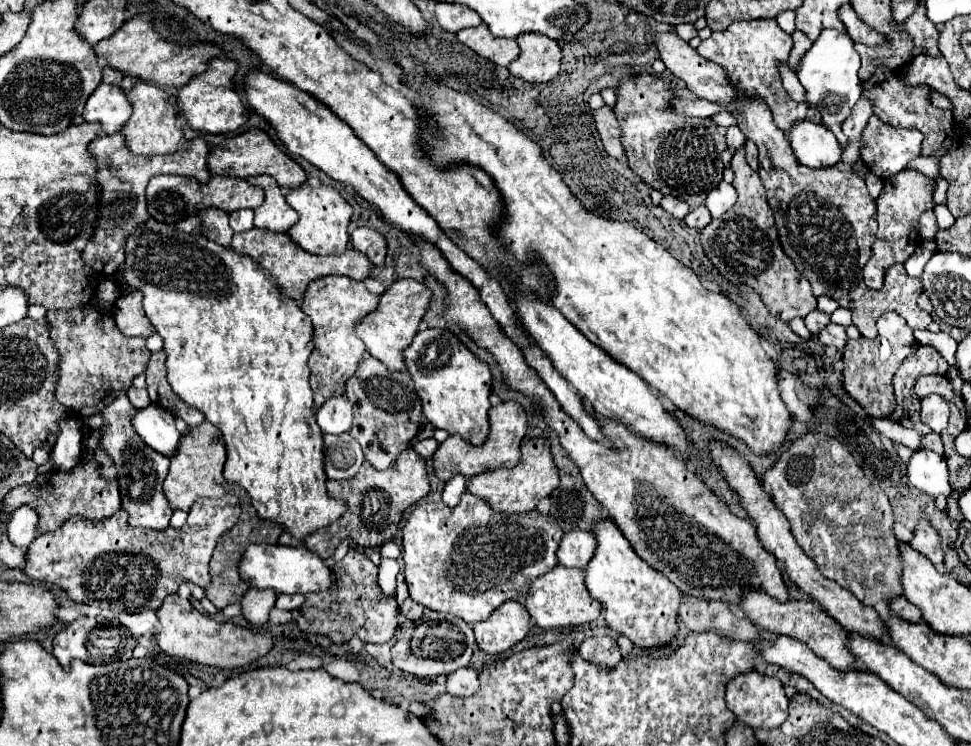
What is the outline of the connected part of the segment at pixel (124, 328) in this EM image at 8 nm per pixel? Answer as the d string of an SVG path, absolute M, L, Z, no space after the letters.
M130 292L116 300L114 304L114 320L122 334L126 336L150 336L154 334L154 326L148 322L142 310L142 294Z

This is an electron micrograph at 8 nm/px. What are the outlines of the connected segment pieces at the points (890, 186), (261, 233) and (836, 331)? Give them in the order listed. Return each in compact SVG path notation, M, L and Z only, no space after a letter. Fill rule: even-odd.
M902 170L902 174L896 174L894 178L884 180L884 188L876 200L878 206L878 234L876 234L876 242L872 246L872 256L866 262L866 266L862 268L864 274L864 282L870 290L880 290L882 282L884 282L884 274L886 270L900 262L904 264L914 250L920 246L918 240L918 218L924 210L932 210L934 202L932 202L932 192L934 192L934 180L916 172L916 170Z
M258 228L234 234L232 248L240 254L248 254L254 262L258 262L264 270L268 270L278 280L282 294L286 294L288 298L294 298L298 304L302 302L310 280L316 280L316 278L322 278L328 274L342 274L352 280L366 280L366 278L370 278L370 272L374 270L374 264L370 260L366 260L366 256L362 252L358 252L354 248L346 250L342 256L306 254L306 250L302 250L296 242L292 242L288 234L274 234L270 230L258 230Z
M832 322L818 334L818 338L824 346L836 346L838 350L842 350L846 346L846 340L848 340L846 328L838 326L838 324L832 324Z

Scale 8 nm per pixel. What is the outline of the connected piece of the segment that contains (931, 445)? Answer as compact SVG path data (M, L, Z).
M934 432L926 434L926 436L922 438L922 442L920 442L920 448L922 448L922 450L926 450L926 448L928 448L928 450L932 450L932 452L940 454L940 456L944 454L944 446L942 446L941 437Z

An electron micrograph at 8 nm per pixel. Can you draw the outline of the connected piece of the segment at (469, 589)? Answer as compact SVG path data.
M470 492L462 494L456 508L444 502L422 502L412 508L402 528L410 598L430 610L450 612L468 624L486 620L500 604L518 600L538 576L558 564L556 550L562 536L562 528L550 514L496 512Z

